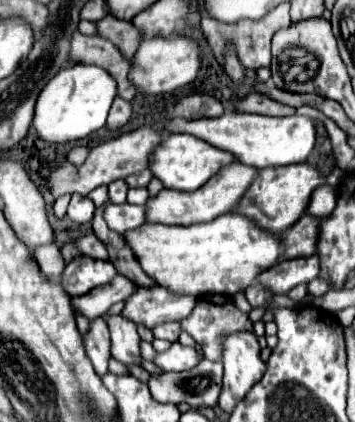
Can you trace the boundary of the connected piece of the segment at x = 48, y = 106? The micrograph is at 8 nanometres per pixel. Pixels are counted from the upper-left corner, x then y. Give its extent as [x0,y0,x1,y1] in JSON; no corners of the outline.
[32,64,116,144]

